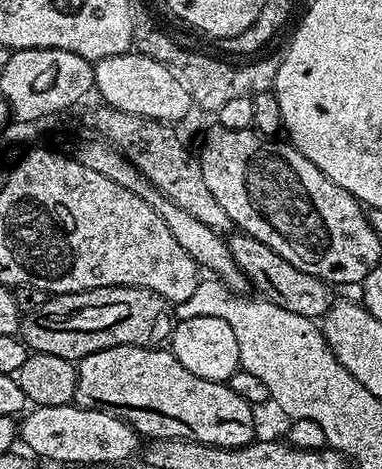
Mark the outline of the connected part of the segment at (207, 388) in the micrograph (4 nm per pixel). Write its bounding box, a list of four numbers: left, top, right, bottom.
[74,346,255,448]

